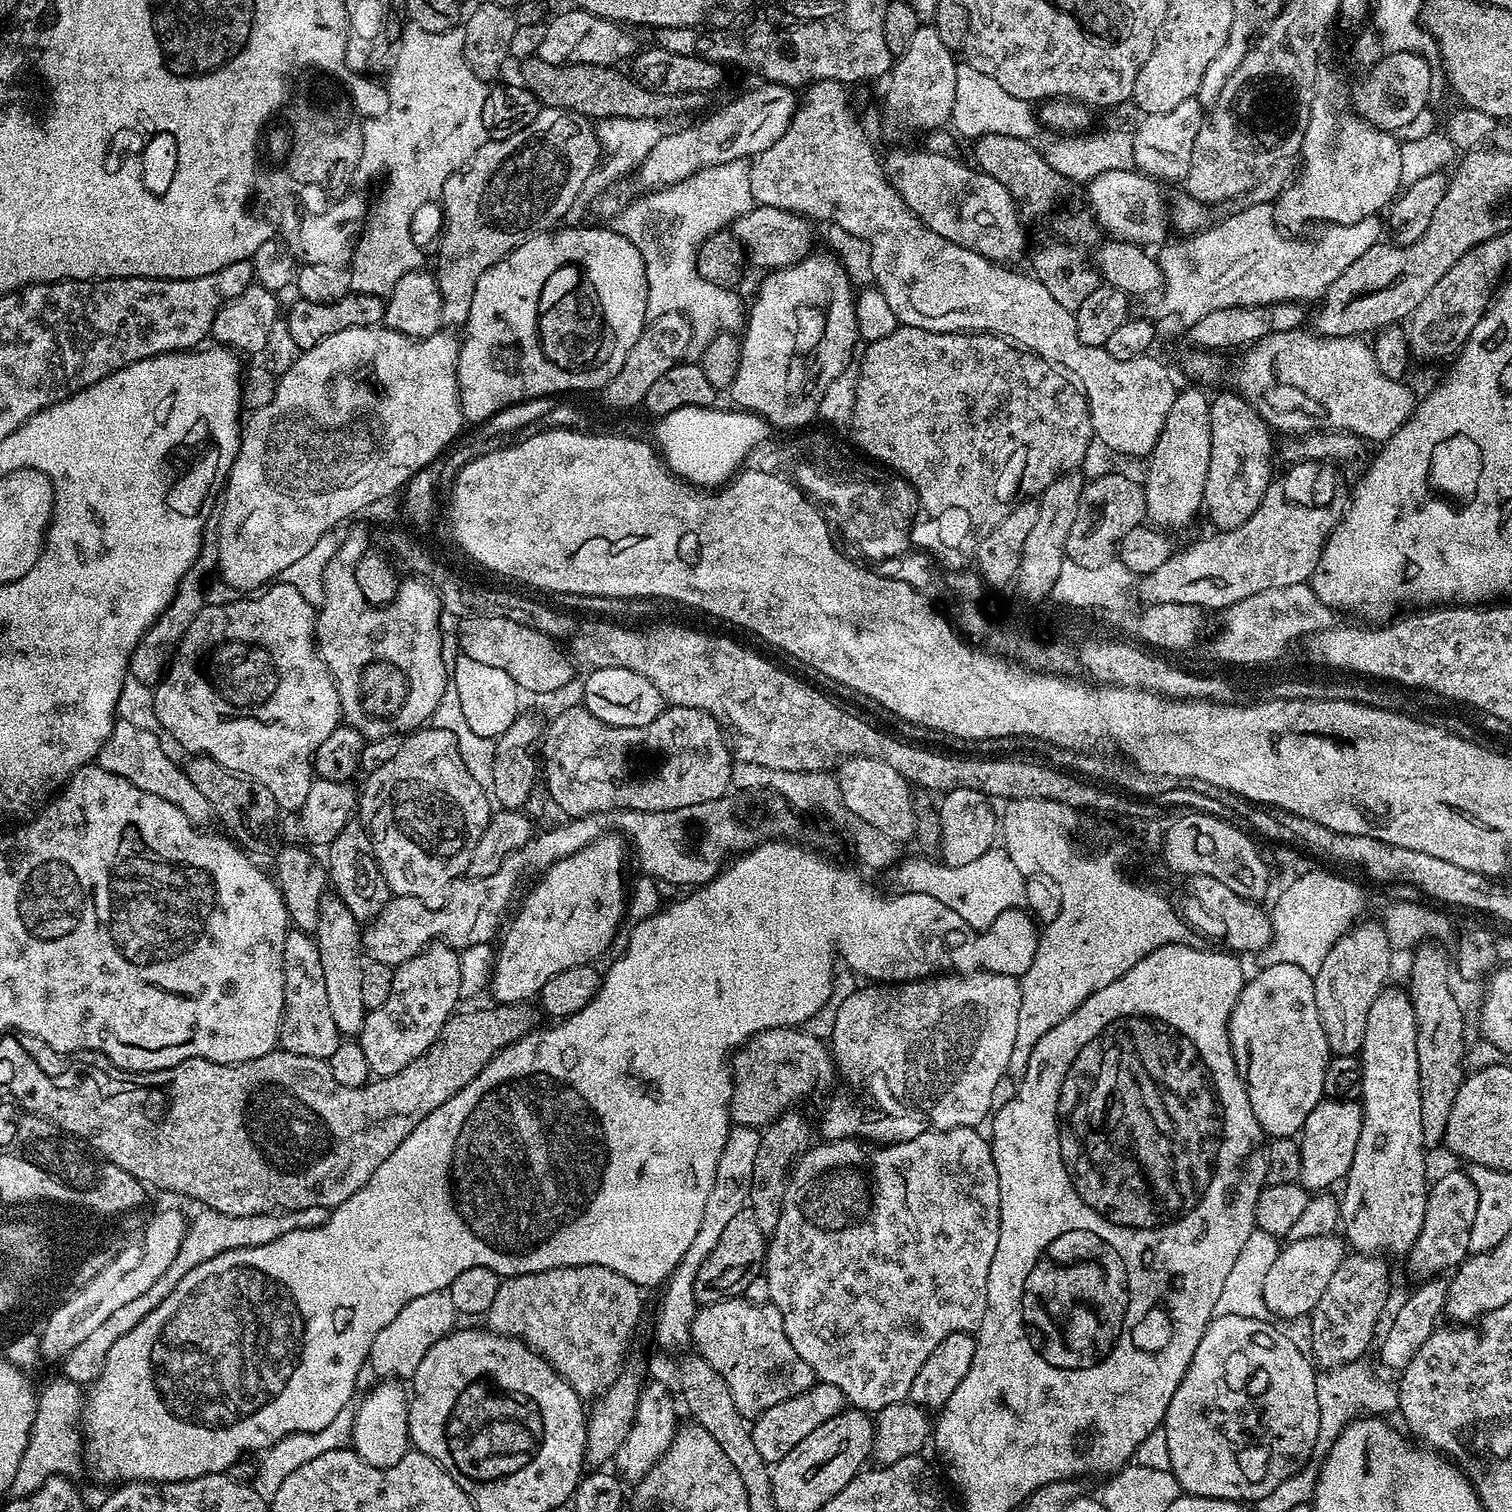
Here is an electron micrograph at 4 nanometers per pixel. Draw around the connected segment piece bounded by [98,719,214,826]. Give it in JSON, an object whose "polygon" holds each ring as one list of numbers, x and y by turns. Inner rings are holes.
{"polygon":[[117,719,116,725,110,730,110,738,106,738,102,746,98,763,101,768,110,770,110,774,118,774,126,778,126,782,134,782,138,790,146,790,146,794,158,794,158,798,174,802,174,806,178,806,192,824,208,826,208,823,213,823,214,813,210,801,199,792,194,782,190,782,187,771,164,753,157,733,142,730,130,722]]}

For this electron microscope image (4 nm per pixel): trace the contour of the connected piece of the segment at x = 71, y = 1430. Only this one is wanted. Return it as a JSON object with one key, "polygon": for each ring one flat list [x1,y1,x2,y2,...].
{"polygon":[[67,1378,52,1380,38,1392,34,1426,30,1430,30,1438,26,1442,26,1450,22,1454,22,1462,18,1462,16,1476,12,1479,11,1491,16,1496,28,1496,36,1492,46,1480,57,1474,73,1474,82,1468,82,1388]]}

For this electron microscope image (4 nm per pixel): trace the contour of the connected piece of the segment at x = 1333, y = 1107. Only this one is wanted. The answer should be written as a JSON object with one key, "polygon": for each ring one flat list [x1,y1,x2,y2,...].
{"polygon":[[1321,1100,1314,1110,1310,1110,1310,1118,1306,1118,1304,1129,1298,1134,1302,1170,1299,1183,1309,1193,1319,1194,1331,1189,1331,1184,1339,1185,1350,1170,1350,1162,1354,1162,1354,1149,1358,1147,1358,1134,1362,1134,1362,1118,1364,1110,1355,1100]]}

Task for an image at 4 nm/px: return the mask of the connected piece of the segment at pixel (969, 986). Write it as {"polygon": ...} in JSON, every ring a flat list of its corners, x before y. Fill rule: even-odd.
{"polygon":[[965,972,963,974,933,974,923,980,909,980,902,984,877,983,875,986,864,986,857,992,852,992,836,1008,836,1017,832,1020,832,1040,830,1051,832,1059,838,1065,839,1075,842,1080,852,1087,852,1104,844,1104,840,1096,836,1096,828,1104,824,1112,824,1121,818,1124,825,1141,851,1140,859,1138,864,1142,879,1142,887,1146,897,1144,910,1138,918,1138,923,1132,945,1132,955,1128,976,1128,980,1123,989,1119,993,1111,992,1091,1010,1066,1010,1053,1014,1050,1014,1034,1018,1030,1018,1006,1022,1006,1020,981,1017,977,993,972]]}

